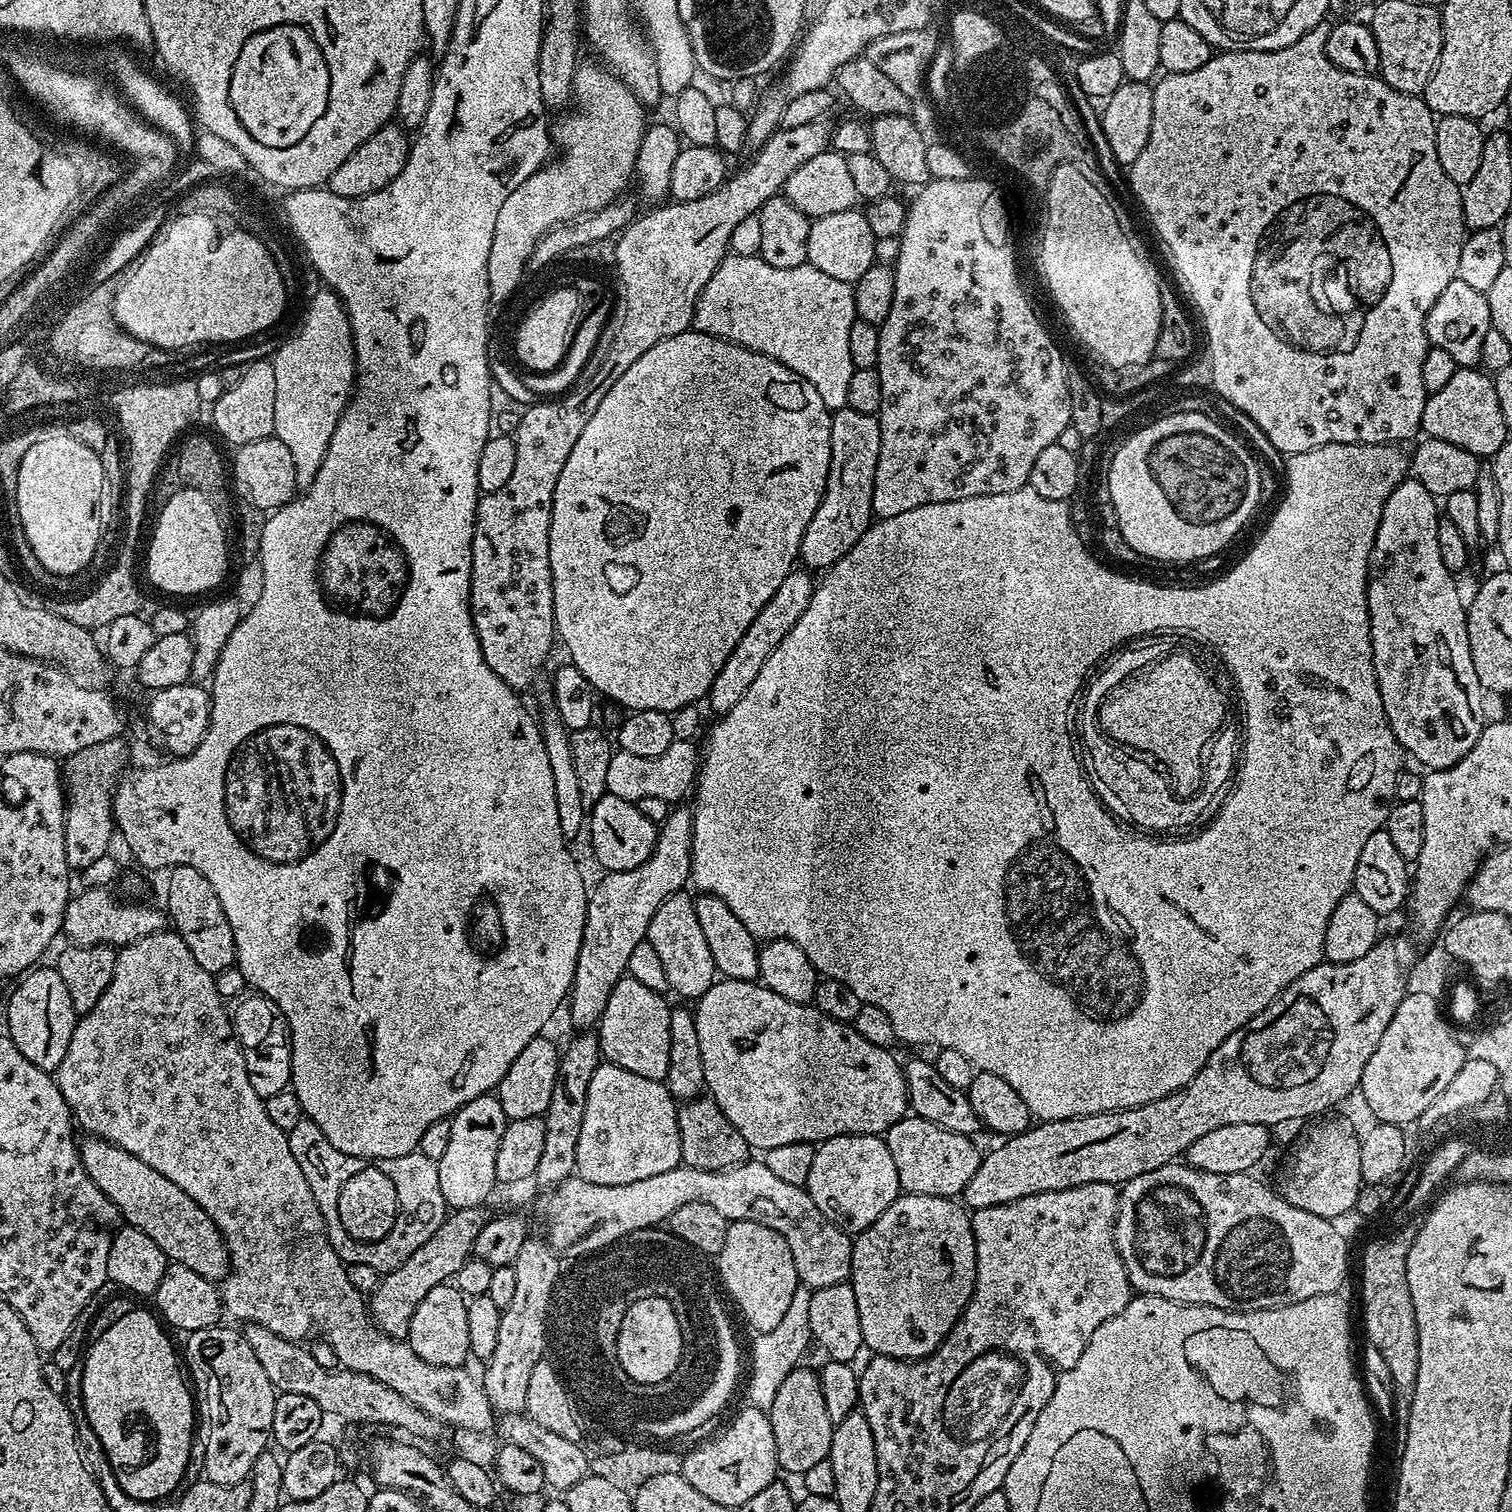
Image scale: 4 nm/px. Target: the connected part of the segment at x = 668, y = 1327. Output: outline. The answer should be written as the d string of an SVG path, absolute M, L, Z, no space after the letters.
M637 1295L622 1320L617 1338L617 1352L622 1369L636 1382L662 1382L674 1374L684 1357L684 1344L671 1300L662 1296Z

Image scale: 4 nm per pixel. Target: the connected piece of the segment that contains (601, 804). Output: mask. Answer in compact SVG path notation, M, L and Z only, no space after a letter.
M607 794L598 798L586 820L587 835L592 835L592 852L605 873L625 872L642 866L654 850L657 831L657 825L652 824L642 810L638 810L636 803Z

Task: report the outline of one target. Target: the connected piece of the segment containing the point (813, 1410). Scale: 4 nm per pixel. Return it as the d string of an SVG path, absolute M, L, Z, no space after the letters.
M798 1366L790 1374L786 1374L786 1382L778 1386L778 1394L774 1394L774 1402L770 1409L772 1429L774 1430L774 1446L776 1462L781 1469L803 1474L822 1462L830 1454L832 1429L830 1414L826 1414L826 1398L822 1398L822 1386L819 1375L805 1366Z

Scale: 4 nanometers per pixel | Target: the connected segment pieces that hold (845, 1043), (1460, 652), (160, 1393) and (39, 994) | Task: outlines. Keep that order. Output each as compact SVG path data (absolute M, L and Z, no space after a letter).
M720 978L710 986L710 990L706 990L704 996L699 997L694 1015L698 1026L698 1043L702 1045L702 1066L707 1095L711 1096L714 1102L718 1102L722 1114L726 1114L726 1118L734 1122L738 1134L746 1138L749 1149L767 1150L774 1146L790 1146L790 1142L816 1144L835 1136L880 1136L887 1132L890 1126L894 1126L894 1122L909 1115L908 1091L901 1061L896 1061L882 1045L867 1040L860 1032L855 1032L852 1024L840 1024L834 1018L826 1018L826 1014L822 1014L812 1004L790 1002L782 998L782 994L774 994L774 990L756 980Z
M1405 478L1390 498L1386 498L1368 563L1370 638L1382 706L1401 749L1407 755L1409 752L1418 763L1425 764L1428 770L1457 764L1472 749L1474 742L1478 742L1486 723L1486 693L1478 682L1478 674L1474 674L1474 662L1470 658L1466 604L1460 601L1457 577L1446 570L1442 554L1438 551L1438 526L1442 512L1436 509L1436 504L1437 497L1431 496L1422 482Z
M136 1308L129 1316L118 1317L92 1345L89 1343L82 1360L82 1416L92 1416L89 1424L96 1424L92 1432L100 1432L100 1440L108 1444L108 1456L116 1464L116 1476L120 1476L120 1484L132 1496L160 1496L160 1492L168 1492L172 1484L180 1484L176 1476L183 1476L180 1468L190 1468L192 1456L192 1396L180 1373L169 1333L160 1332L161 1325L157 1324L152 1324L151 1318Z
M36 966L19 977L16 989L8 1000L8 1028L6 1035L12 1039L14 1046L22 1050L25 1058L30 1058L34 1066L38 1066L43 1072L55 1073L56 1067L66 1058L66 1046L70 1046L70 1034L76 1025L78 1014L70 1002L70 993L62 983L62 974L58 974L55 967Z

